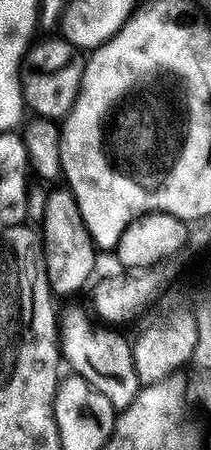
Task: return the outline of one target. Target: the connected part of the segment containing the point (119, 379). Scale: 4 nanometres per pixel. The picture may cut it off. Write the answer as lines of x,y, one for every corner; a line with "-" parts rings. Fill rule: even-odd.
65,314
58,323
58,340
62,359
75,374
82,376
98,393
103,393
110,405
117,409
129,407
142,389
138,369
134,369
132,343
108,325
94,325
93,320
71,318
-
98,326
100,327
98,327

